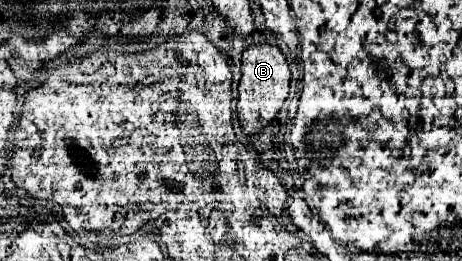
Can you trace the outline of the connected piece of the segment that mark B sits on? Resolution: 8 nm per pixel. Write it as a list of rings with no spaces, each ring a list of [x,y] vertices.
[[[253,43],[243,51],[243,75],[239,81],[239,101],[237,113],[243,125],[243,133],[251,135],[261,131],[269,121],[273,121],[289,93],[289,63],[277,45]]]

